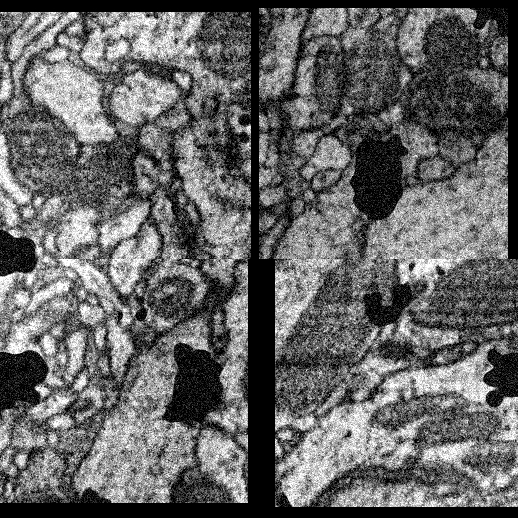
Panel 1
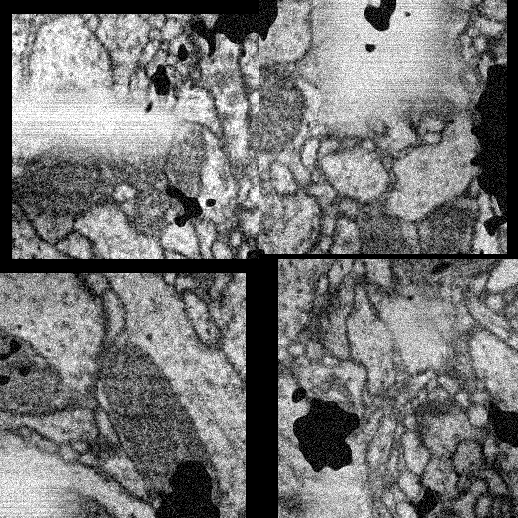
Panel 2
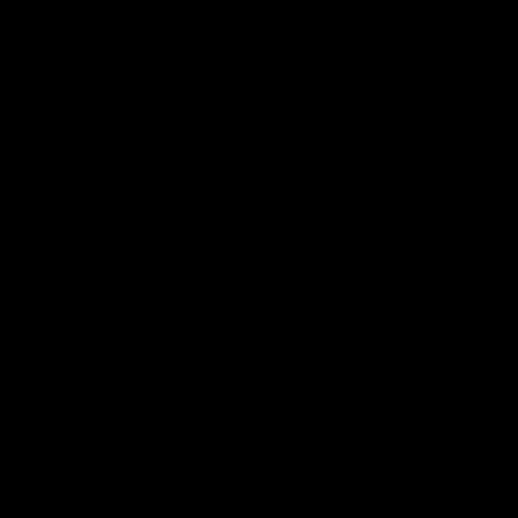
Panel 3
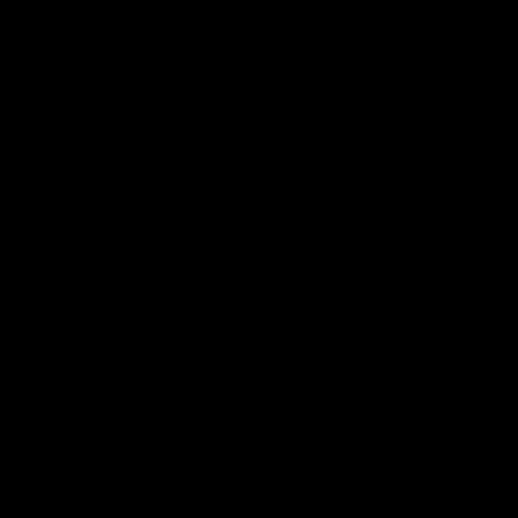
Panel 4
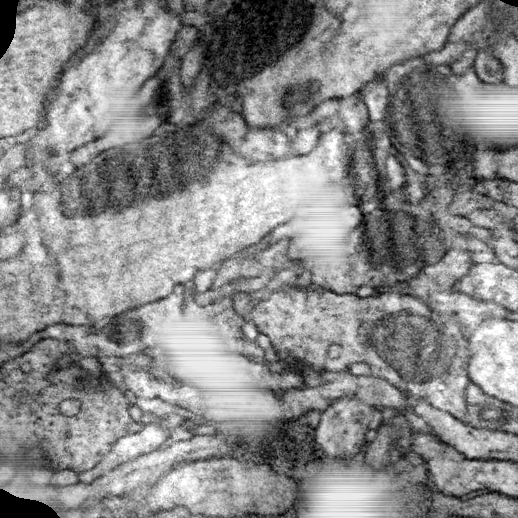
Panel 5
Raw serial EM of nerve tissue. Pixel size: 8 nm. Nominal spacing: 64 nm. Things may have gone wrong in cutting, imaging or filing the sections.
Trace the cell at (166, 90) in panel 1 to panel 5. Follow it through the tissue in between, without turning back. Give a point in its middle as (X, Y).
(342, 426)

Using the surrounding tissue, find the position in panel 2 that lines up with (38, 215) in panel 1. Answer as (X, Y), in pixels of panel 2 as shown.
(474, 304)

